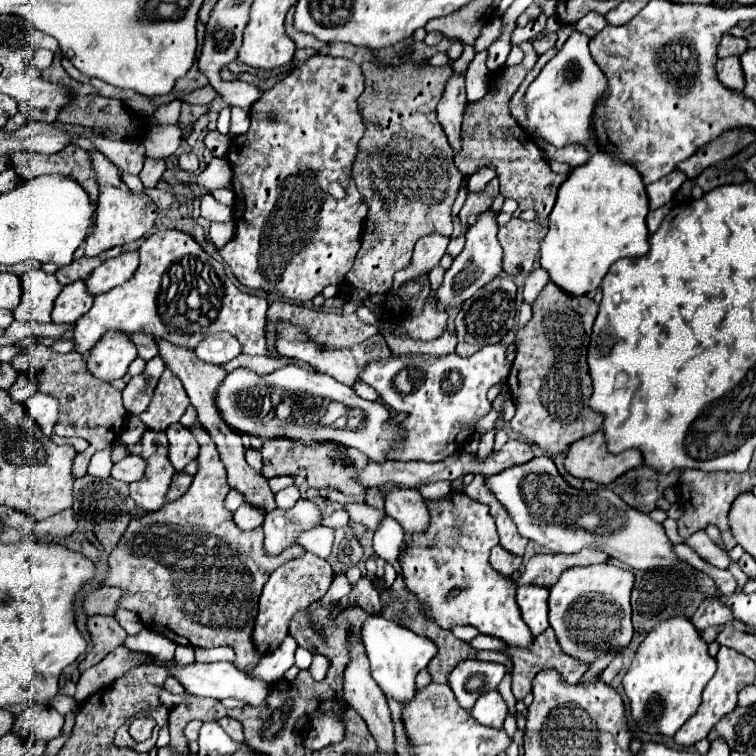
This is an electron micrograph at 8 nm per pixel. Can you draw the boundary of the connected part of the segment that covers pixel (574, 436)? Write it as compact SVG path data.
M549 282L533 304L533 318L525 328L517 330L517 356L507 376L507 388L517 414L509 424L513 432L525 436L531 440L531 444L539 446L547 454L567 452L573 442L589 436L591 432L597 432L603 424L603 416L589 410L589 396L593 394L593 386L587 368L587 344L595 316L597 304L589 296L569 296L563 292L563 288L557 288L553 282Z

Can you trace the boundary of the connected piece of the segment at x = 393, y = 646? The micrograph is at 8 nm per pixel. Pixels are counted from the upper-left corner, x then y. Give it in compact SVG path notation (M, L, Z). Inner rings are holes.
M379 614L371 616L363 624L361 636L363 636L365 652L367 652L369 662L371 662L371 676L375 678L379 688L399 704L407 704L409 700L413 700L413 696L417 694L415 676L437 654L435 644L429 638L423 638L423 636L411 632L409 628L403 628L395 622L389 622Z

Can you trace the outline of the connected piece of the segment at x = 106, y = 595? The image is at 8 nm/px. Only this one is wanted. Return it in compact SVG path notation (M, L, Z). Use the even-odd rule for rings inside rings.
M101 586L97 590L93 590L85 602L85 614L93 616L93 614L113 614L119 608L119 600L121 600L121 588L111 588L111 586Z

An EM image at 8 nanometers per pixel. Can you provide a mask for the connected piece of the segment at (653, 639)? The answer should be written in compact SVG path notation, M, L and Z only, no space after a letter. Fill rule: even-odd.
M673 616L669 620L661 620L653 626L653 630L647 632L645 640L641 642L631 668L627 670L625 678L623 678L623 688L625 694L631 700L631 714L635 718L635 722L639 724L639 728L643 732L659 732L659 734L667 734L673 736L699 708L701 704L701 692L707 686L707 682L713 678L715 674L715 658L709 654L709 644L703 640L701 632L697 632L697 628L693 628L691 618L687 616Z

